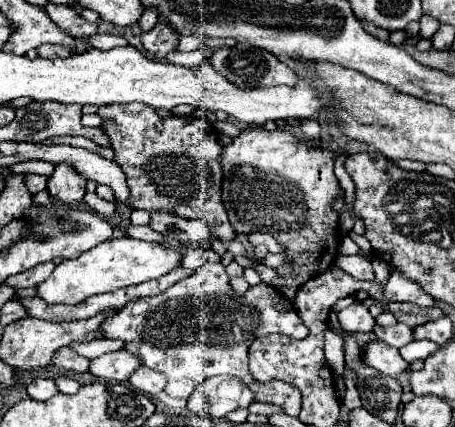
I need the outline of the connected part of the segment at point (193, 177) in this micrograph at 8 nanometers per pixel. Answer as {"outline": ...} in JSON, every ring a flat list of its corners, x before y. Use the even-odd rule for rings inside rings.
{"outline":[[140,102,132,104,110,104,100,106,98,114,102,116,102,128,110,140,110,148,114,150,114,162,124,168,126,184,130,188,130,208,134,210,146,210,146,212,168,212,176,214,180,218,200,218,204,220,212,236,222,242,232,242,236,238,234,228,228,222,228,214,222,204,222,168,218,164,218,158,222,154,222,146,218,142,218,134,202,118,196,116,170,116,160,118,154,108,148,108]]}

